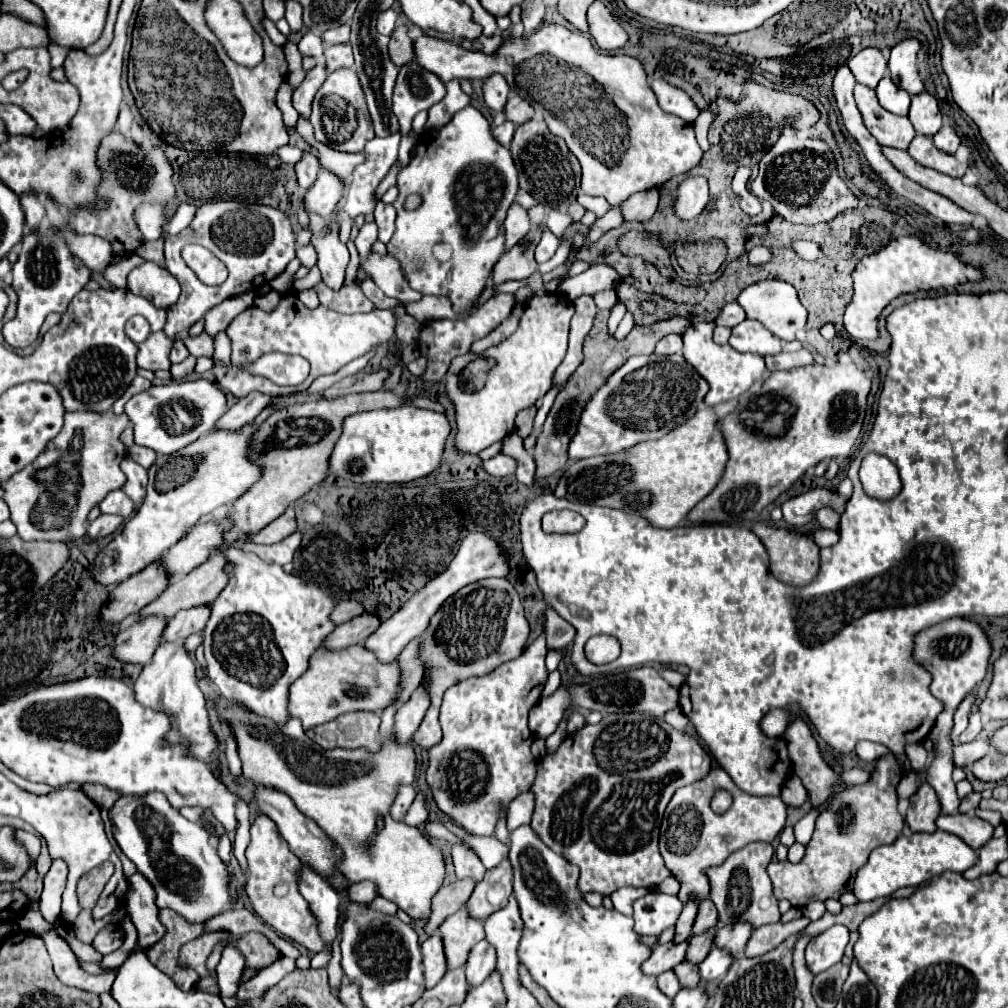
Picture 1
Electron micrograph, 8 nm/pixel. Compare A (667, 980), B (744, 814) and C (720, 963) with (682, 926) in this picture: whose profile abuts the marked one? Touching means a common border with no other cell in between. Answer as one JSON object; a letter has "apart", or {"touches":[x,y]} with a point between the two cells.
{"A":"apart","B":{"touches":[690,901]},"C":"apart"}

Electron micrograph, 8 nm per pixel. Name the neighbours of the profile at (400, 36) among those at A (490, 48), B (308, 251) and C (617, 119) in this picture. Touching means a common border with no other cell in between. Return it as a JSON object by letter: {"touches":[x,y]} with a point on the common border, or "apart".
{"A":"apart","B":"apart","C":{"touches":[412,50]}}

